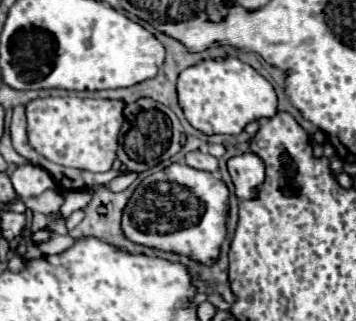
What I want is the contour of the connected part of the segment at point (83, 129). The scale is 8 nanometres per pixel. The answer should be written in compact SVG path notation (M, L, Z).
M39 97L25 105L27 109L27 137L29 145L53 163L77 167L87 171L109 171L117 159L119 127L123 125L123 107L119 99L81 99L81 97Z

